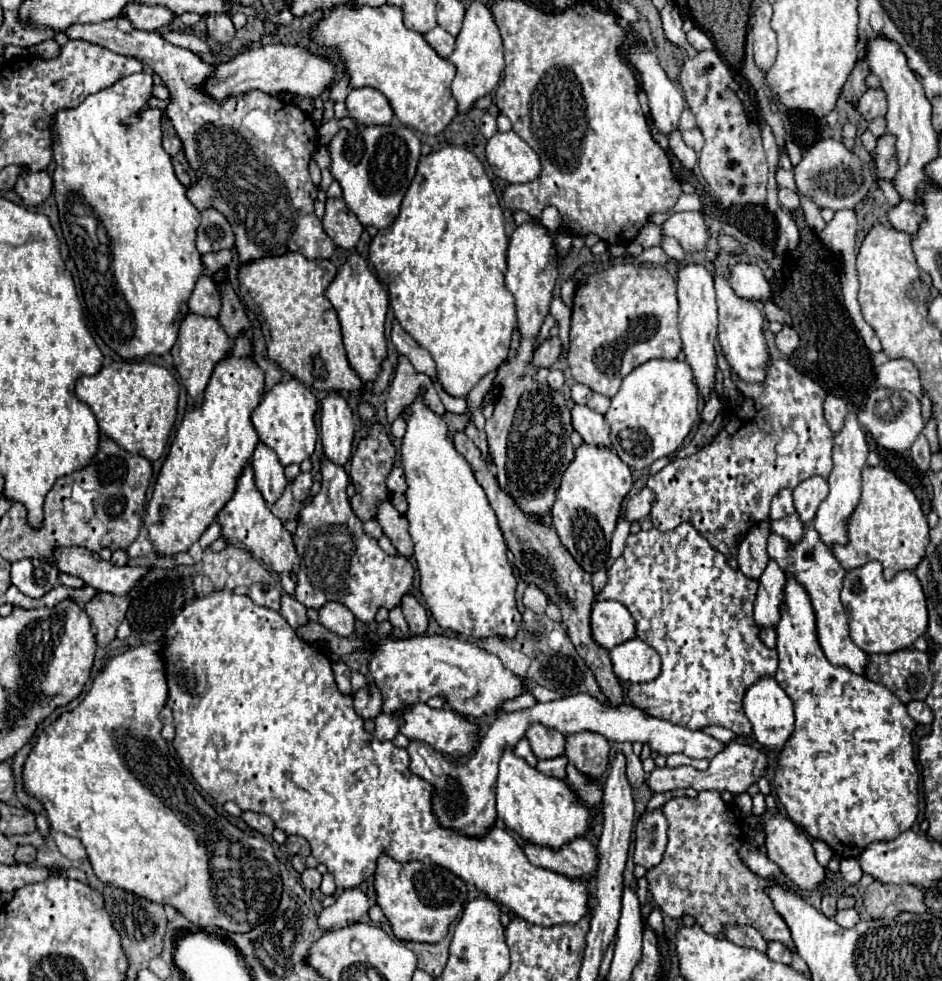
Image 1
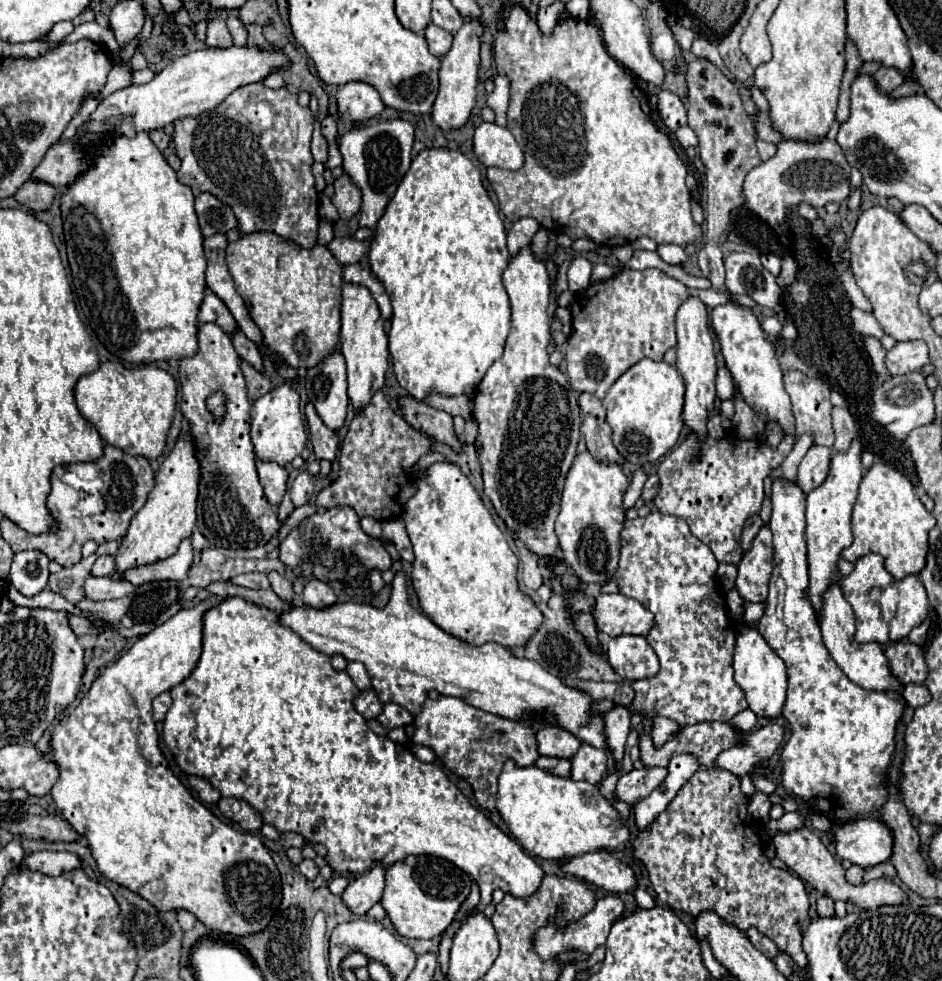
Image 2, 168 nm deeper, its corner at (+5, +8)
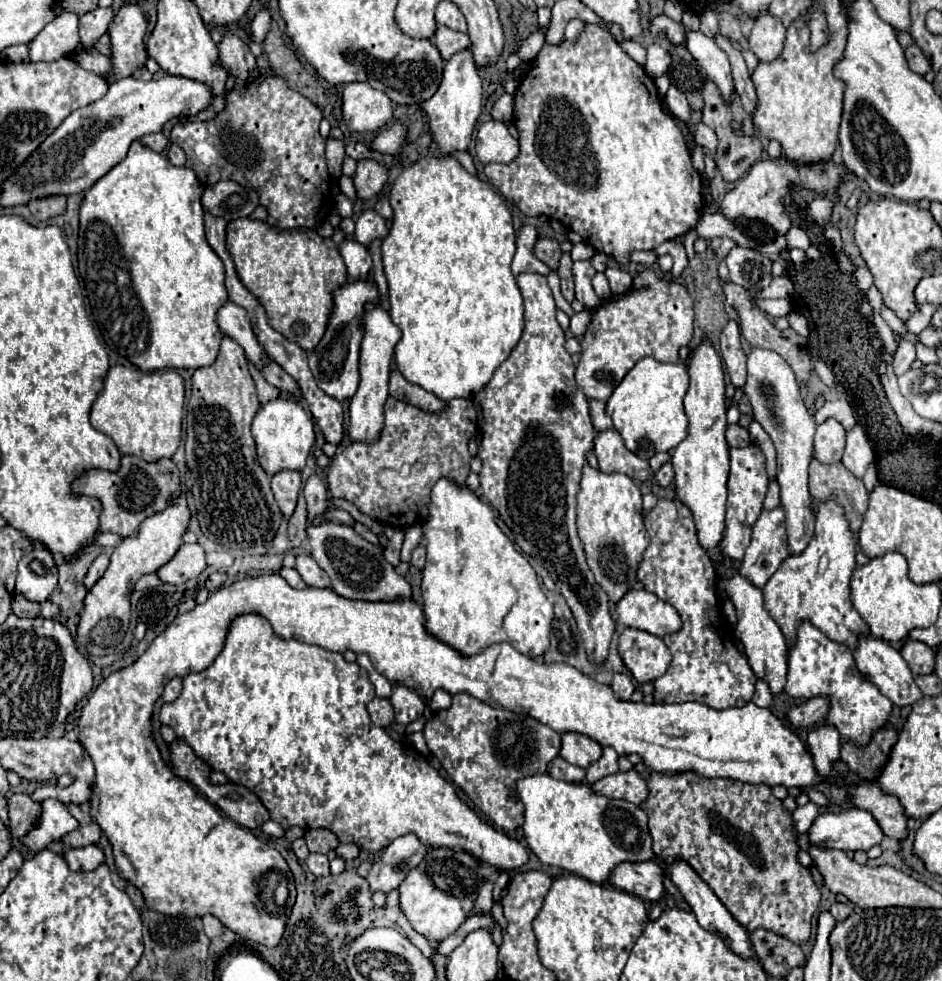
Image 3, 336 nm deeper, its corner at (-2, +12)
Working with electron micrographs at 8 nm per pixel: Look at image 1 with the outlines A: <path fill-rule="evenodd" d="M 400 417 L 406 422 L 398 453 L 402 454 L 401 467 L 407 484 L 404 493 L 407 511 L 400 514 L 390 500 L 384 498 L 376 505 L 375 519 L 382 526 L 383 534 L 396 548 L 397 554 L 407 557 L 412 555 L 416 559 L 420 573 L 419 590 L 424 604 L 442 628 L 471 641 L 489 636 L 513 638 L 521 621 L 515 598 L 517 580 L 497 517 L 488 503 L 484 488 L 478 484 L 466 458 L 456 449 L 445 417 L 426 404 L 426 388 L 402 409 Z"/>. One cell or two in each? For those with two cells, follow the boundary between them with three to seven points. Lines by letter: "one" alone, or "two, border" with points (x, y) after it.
A: two, border (405, 514), (404, 516), (408, 523), (407, 531), (412, 544), (412, 554)

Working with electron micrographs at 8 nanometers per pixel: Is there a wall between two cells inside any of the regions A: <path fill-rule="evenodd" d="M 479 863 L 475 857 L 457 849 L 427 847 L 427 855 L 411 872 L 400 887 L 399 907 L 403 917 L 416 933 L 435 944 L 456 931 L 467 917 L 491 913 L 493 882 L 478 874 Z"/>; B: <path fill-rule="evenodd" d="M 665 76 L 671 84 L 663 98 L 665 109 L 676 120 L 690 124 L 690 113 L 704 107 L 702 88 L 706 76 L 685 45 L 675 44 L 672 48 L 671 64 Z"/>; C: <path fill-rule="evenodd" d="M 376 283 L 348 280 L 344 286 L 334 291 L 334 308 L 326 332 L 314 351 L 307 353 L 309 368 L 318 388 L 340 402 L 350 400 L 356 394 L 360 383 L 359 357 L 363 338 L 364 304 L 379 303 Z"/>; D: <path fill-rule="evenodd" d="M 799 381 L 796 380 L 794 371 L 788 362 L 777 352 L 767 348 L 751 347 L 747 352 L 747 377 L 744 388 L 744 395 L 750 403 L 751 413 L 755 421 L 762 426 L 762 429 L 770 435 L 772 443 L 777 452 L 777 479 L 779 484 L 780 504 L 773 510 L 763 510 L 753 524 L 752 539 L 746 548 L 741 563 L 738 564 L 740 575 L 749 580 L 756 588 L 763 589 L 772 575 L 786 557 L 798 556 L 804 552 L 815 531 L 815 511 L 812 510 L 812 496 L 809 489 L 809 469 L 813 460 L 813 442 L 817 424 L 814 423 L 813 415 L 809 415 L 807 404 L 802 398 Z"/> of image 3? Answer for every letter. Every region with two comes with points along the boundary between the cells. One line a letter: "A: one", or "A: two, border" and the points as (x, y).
A: two, border (485, 881), (479, 887), (477, 896), (467, 916)
B: two, border (671, 85), (673, 84), (685, 96), (692, 110)
C: one
D: two, border (779, 504), (784, 515), (786, 548), (789, 555)

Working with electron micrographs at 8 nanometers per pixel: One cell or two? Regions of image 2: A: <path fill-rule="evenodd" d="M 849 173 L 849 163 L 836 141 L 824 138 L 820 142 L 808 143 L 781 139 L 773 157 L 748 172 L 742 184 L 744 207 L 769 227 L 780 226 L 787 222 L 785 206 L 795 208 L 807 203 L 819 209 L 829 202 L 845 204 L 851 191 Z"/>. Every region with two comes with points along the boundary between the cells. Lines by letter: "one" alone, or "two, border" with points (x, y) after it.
A: one

